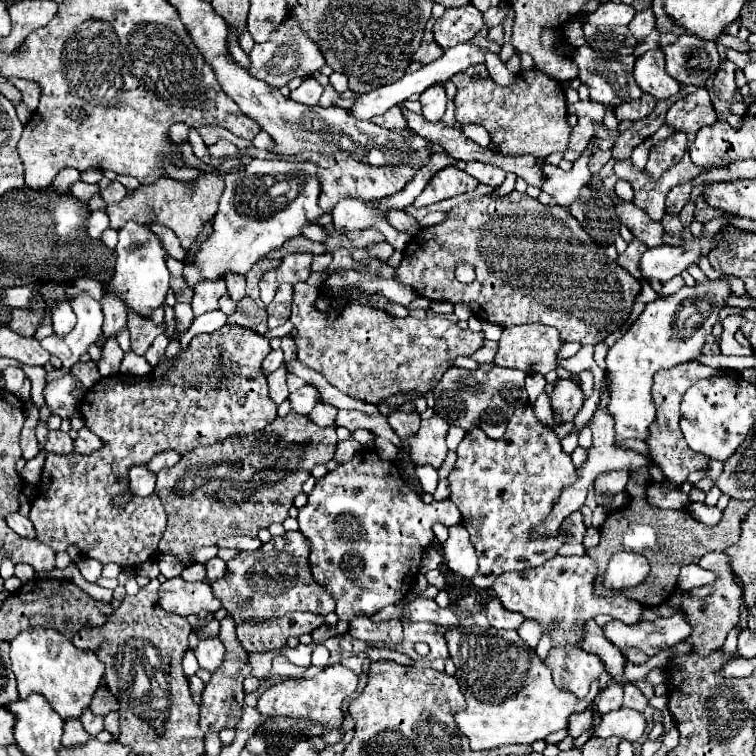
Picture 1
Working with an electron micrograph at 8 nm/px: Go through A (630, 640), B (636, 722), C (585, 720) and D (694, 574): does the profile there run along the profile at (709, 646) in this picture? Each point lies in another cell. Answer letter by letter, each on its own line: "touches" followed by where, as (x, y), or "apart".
A: touches (687, 622)
B: apart
C: apart
D: touches (703, 584)

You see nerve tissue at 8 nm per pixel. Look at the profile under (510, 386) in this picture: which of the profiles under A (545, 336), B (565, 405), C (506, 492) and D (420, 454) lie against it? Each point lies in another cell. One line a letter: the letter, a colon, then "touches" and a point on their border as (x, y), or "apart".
A: touches (509, 368)
B: apart
C: touches (504, 430)
D: touches (444, 418)

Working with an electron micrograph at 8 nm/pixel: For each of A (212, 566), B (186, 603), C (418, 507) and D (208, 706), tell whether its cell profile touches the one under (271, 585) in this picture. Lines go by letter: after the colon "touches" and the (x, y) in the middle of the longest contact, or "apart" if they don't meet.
A: touches (224, 574)
B: touches (215, 595)
C: touches (311, 571)
D: touches (232, 618)

